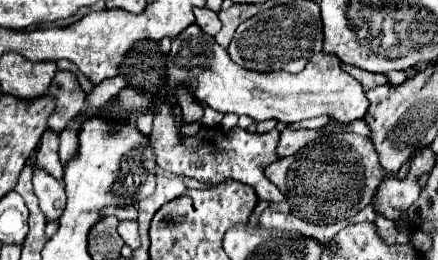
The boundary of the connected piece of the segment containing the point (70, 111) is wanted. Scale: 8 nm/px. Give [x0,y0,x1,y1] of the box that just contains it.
[49,70,85,132]

